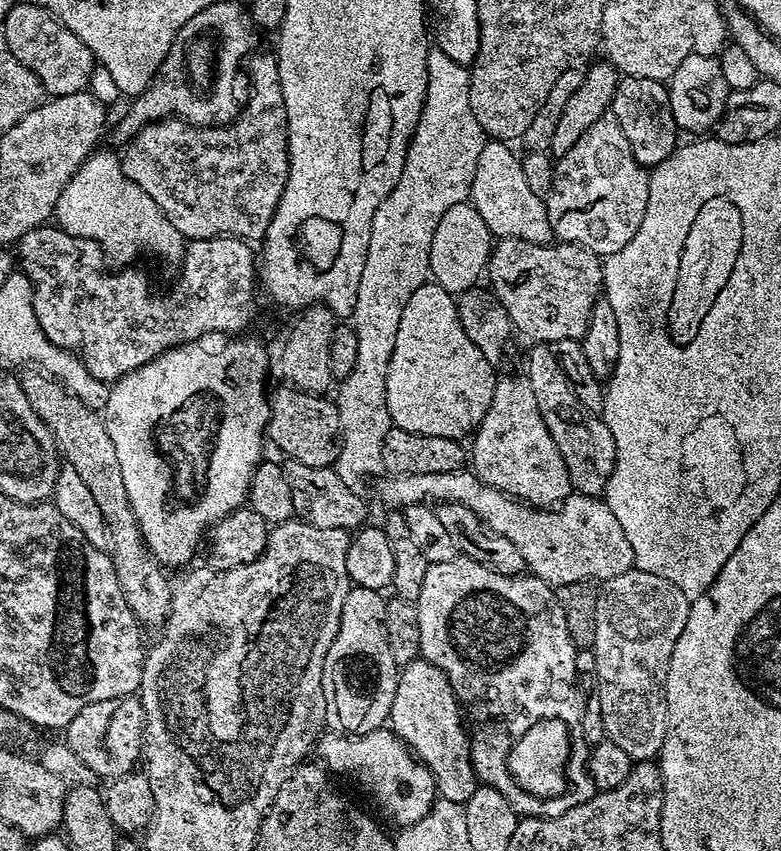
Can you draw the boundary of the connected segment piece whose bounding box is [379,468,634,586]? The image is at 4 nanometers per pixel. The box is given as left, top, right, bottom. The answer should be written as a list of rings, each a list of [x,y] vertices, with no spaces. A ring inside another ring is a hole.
[[[464,468],[446,474],[388,474],[380,482],[381,498],[388,503],[388,506],[396,510],[402,510],[411,504],[432,506],[437,502],[458,502],[462,506],[474,510],[474,514],[489,532],[497,532],[499,536],[510,538],[510,542],[514,542],[514,546],[518,546],[527,571],[547,584],[559,586],[583,580],[603,582],[618,574],[633,571],[634,550],[630,550],[630,542],[626,539],[622,526],[618,526],[618,518],[614,518],[614,514],[610,514],[603,499],[595,496],[572,494],[555,510],[534,508],[531,504],[526,504],[514,496],[507,496],[502,490],[482,482],[476,477],[475,472]]]

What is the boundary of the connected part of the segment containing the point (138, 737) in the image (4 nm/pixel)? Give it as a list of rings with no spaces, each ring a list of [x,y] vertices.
[[[139,695],[106,698],[106,702],[90,702],[90,706],[82,706],[82,710],[78,710],[78,714],[74,714],[74,718],[68,723],[66,735],[68,748],[86,766],[92,767],[100,778],[115,778],[133,771],[139,765],[136,763],[141,763],[144,750],[144,707]]]

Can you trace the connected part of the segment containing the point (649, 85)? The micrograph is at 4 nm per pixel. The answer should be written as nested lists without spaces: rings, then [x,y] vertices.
[[[624,76],[616,88],[610,111],[614,118],[618,118],[618,126],[622,126],[622,134],[626,134],[626,142],[630,142],[634,158],[645,168],[655,168],[663,160],[670,158],[670,154],[677,148],[678,129],[674,122],[674,110],[670,110],[665,81]]]

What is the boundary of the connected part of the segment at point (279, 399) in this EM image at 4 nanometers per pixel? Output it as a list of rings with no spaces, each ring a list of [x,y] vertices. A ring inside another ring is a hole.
[[[283,386],[270,400],[270,411],[268,414],[268,426],[266,436],[269,441],[272,440],[288,455],[289,461],[297,460],[306,466],[318,466],[327,468],[335,465],[336,459],[340,456],[340,415],[336,409],[335,403],[331,399],[315,392],[302,392],[298,388]]]

